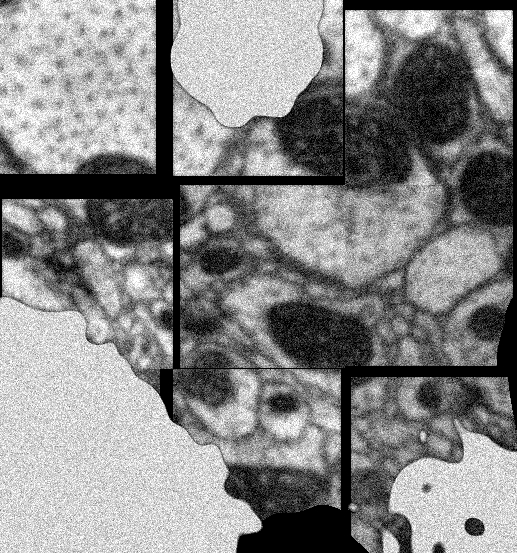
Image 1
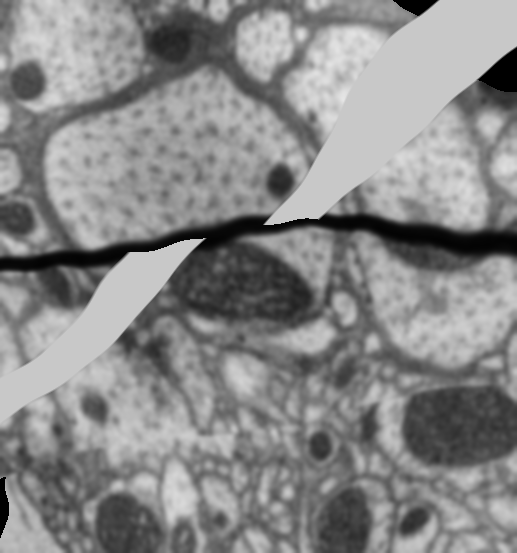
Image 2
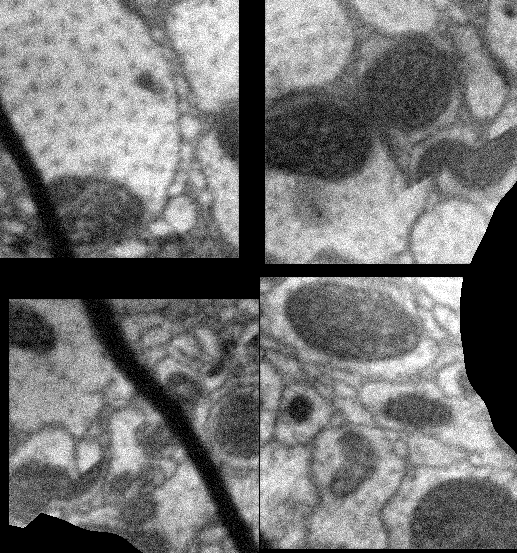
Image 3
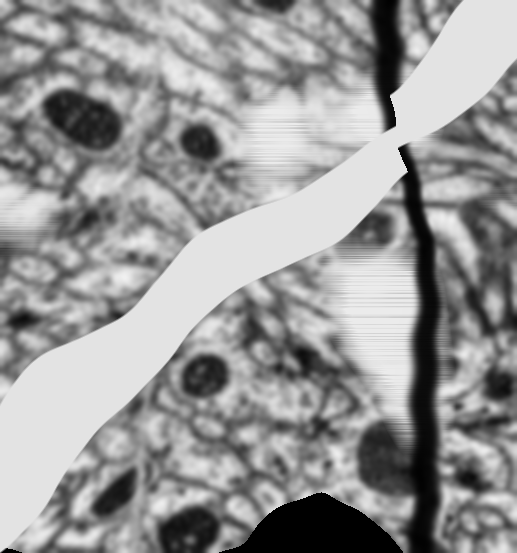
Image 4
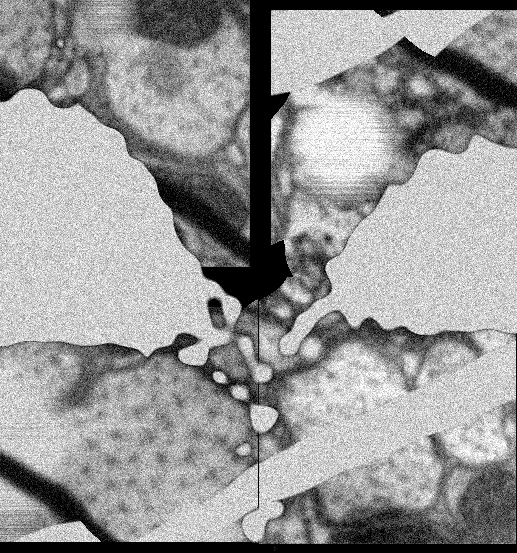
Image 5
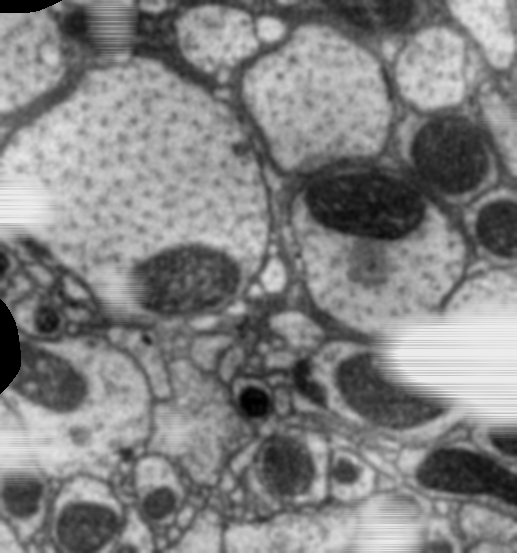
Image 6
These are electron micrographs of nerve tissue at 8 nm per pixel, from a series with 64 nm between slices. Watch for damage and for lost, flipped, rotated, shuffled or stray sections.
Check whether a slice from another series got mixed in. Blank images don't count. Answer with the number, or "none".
4

